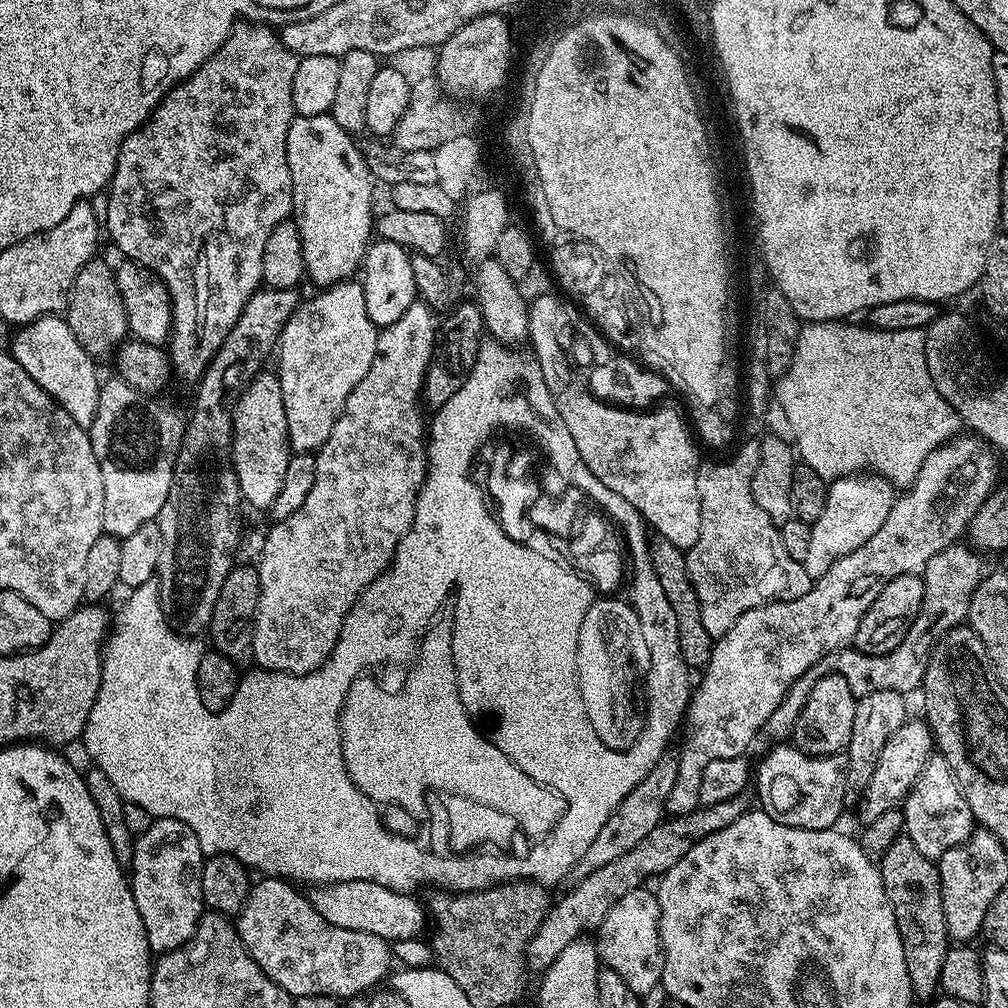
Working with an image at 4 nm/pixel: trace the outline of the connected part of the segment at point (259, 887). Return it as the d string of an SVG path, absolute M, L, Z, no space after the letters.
M260 878L248 889L244 908L235 921L236 933L260 969L294 998L360 998L383 985L380 983L385 983L394 968L391 943L378 934L330 926L307 895L296 888L284 878Z

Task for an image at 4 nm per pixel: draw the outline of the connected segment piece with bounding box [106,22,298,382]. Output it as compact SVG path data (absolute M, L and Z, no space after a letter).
M240 22L232 29L226 42L194 74L190 74L180 84L176 84L165 94L152 116L136 128L120 143L120 153L116 159L116 169L112 183L107 189L108 220L106 216L106 236L116 244L125 258L135 264L146 266L168 287L172 299L172 334L166 345L175 375L184 380L199 381L208 363L216 357L222 342L234 330L234 322L242 314L246 302L262 284L262 250L266 250L266 238L270 230L292 214L292 179L286 158L286 134L294 119L292 110L292 87L294 70L298 70L298 57L280 41L277 29L263 22Z

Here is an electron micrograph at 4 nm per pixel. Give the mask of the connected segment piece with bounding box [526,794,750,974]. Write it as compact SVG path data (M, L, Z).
M741 794L726 802L703 805L690 814L669 815L661 820L658 826L654 826L654 830L650 830L650 834L646 834L646 838L642 838L642 842L634 846L634 850L622 854L622 858L614 858L614 862L602 866L602 870L594 870L594 874L579 877L575 881L576 885L557 904L555 901L549 907L542 926L538 926L534 938L530 938L527 967L531 971L533 968L536 974L542 974L556 961L558 954L562 954L562 950L570 946L570 942L581 939L585 934L595 933L606 914L610 914L610 906L614 906L618 898L630 894L630 890L641 887L651 876L663 876L670 870L670 866L674 866L674 862L678 862L678 858L686 854L686 850L692 848L692 845L718 830L726 830L730 822L749 811L750 804L746 797L747 795Z

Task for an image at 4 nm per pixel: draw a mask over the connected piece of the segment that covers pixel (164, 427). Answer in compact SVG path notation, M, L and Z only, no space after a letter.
M111 378L112 380L105 379L103 383L100 385L100 397L98 398L98 410L94 414L94 422L92 423L90 429L90 435L92 438L92 445L94 446L94 458L98 458L98 466L102 470L102 522L104 523L104 531L107 535L115 536L117 538L123 538L129 536L130 534L134 534L134 530L138 530L138 526L142 526L143 524L150 524L155 521L156 517L160 515L160 511L162 510L162 502L166 502L166 494L170 494L170 482L172 481L172 475L174 474L174 466L176 465L176 455L180 453L180 443L184 440L184 429L186 427L186 416L185 413L180 413L178 409L175 408L172 404L167 404L166 401L160 400L164 398L157 398L156 396L146 396L141 393L135 392L135 390L130 387L125 380L119 378Z

